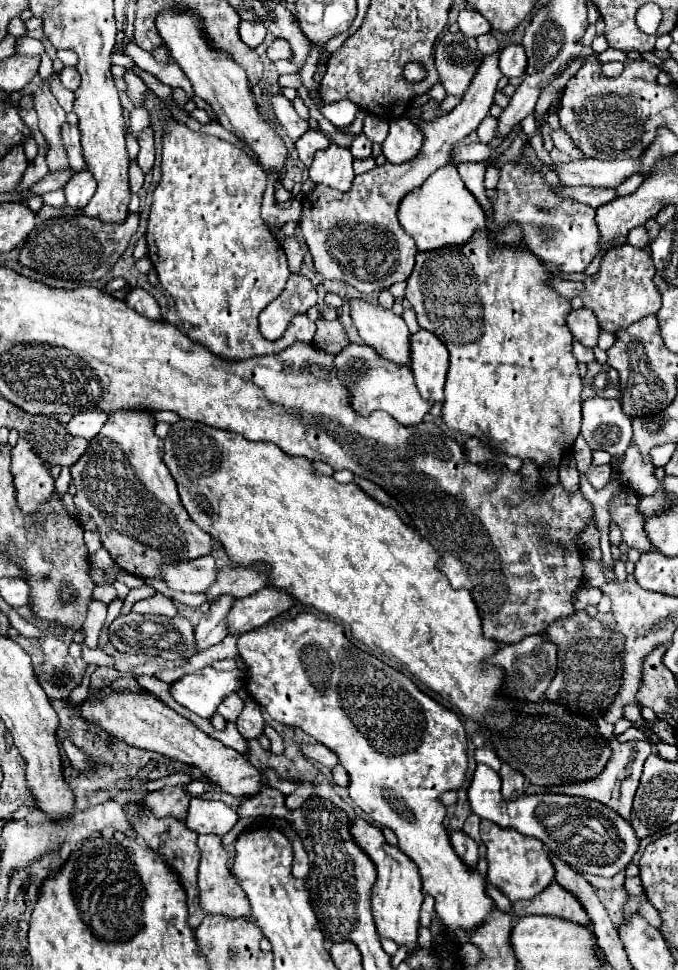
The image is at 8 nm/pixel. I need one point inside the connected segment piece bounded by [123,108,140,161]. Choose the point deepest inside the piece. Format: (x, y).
(132, 144)

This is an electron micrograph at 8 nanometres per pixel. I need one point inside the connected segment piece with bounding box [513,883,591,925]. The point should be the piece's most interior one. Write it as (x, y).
(555, 902)

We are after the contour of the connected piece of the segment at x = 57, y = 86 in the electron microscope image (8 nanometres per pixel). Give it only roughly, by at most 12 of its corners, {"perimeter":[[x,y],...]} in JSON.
{"perimeter":[[57,77],[47,79],[53,95],[66,113],[71,112],[75,95]]}

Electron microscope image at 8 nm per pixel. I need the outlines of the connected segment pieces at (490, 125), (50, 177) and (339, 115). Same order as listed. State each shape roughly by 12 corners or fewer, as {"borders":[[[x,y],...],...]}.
{"borders":[[[485,117],[477,127],[483,143],[495,139],[495,117]],[[73,169],[47,173],[31,185],[35,195],[63,189],[73,177]],[[351,101],[323,103],[321,113],[335,127],[349,127],[359,107]]]}

